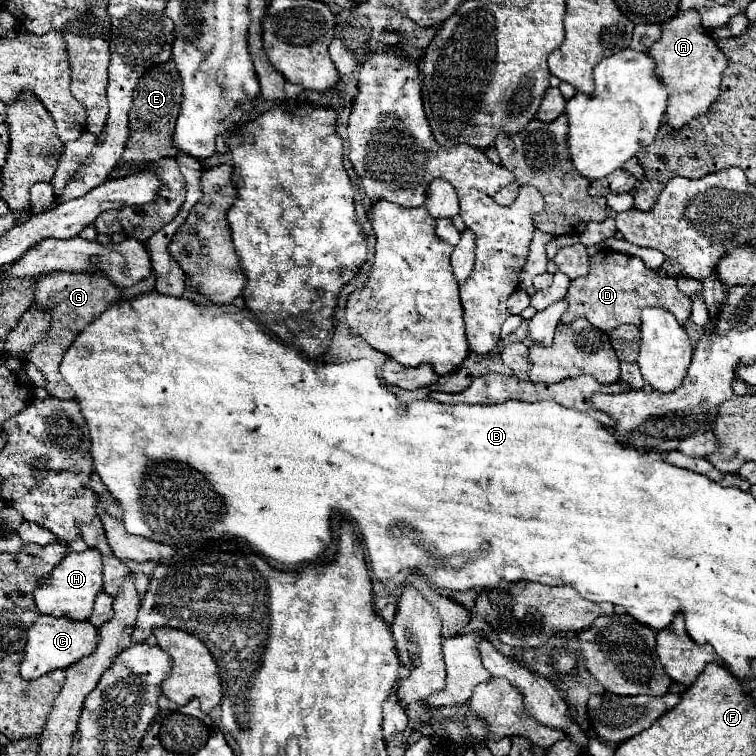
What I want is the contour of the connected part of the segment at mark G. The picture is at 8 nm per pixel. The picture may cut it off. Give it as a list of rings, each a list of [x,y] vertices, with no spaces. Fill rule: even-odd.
[[[57,272],[57,274],[47,274],[37,278],[37,282],[33,284],[35,294],[33,294],[33,308],[45,308],[51,316],[51,326],[49,332],[45,334],[45,338],[41,342],[37,342],[37,346],[33,346],[31,354],[27,356],[29,362],[33,362],[43,376],[47,378],[45,390],[59,400],[73,400],[75,394],[71,390],[69,384],[63,384],[61,372],[59,372],[59,364],[61,358],[65,354],[65,350],[71,346],[71,342],[75,340],[75,336],[87,326],[91,324],[95,318],[99,318],[109,306],[117,304],[123,300],[121,290],[101,272],[93,272],[93,274],[65,274],[65,272]]]

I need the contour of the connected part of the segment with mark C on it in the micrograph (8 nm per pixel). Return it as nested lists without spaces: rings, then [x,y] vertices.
[[[41,614],[39,620],[29,628],[25,658],[21,662],[21,676],[27,680],[35,680],[55,668],[67,668],[83,656],[93,654],[97,648],[97,630],[89,620],[73,622],[71,618],[53,618],[49,614]]]

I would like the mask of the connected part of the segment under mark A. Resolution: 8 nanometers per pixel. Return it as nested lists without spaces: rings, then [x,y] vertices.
[[[695,10],[669,18],[669,22],[663,24],[661,38],[651,46],[649,56],[655,60],[655,74],[669,92],[665,118],[673,130],[679,130],[693,118],[705,114],[705,110],[709,110],[709,106],[719,98],[727,58],[721,54],[717,42],[703,30],[701,16]]]

